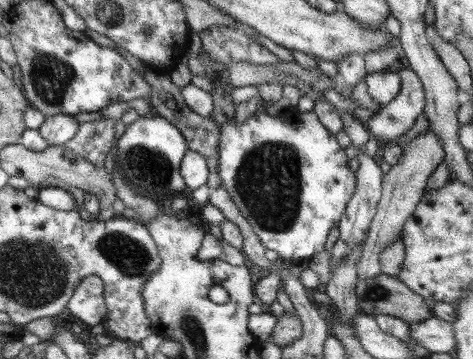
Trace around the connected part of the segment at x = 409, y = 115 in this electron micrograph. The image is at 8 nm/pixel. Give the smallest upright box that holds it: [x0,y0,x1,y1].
[365,65,425,143]

